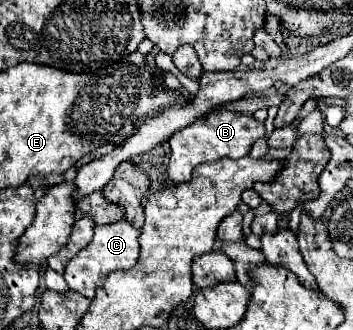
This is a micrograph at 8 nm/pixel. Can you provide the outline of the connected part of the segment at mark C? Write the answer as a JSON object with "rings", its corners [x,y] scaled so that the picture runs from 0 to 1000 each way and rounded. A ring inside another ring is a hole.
{"rings":[[[334,667],[323,679],[266,685],[261,733],[238,758],[227,758],[215,770],[215,782],[204,782],[204,794],[193,794],[193,806],[187,806],[181,848],[193,855],[193,873],[227,885],[232,897],[266,903],[266,873],[295,855],[306,824],[363,818],[363,812],[374,812],[385,800],[385,788],[397,776],[391,770],[397,764],[391,715],[397,715],[397,697],[374,691],[374,679],[357,673],[357,667]]]}

